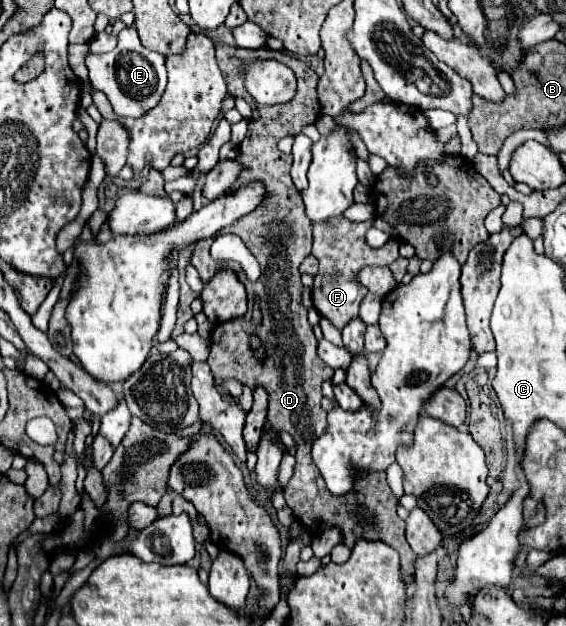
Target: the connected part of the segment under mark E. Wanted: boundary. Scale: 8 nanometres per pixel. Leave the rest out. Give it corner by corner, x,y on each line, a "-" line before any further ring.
123,28
117,36
117,46
107,54
87,56
85,66
89,70
89,82
95,90
101,90
113,110
119,116
143,116
147,110
151,110
163,96
165,84
167,84
167,72
165,72
165,58
157,52
151,52
141,46
137,30
135,28

